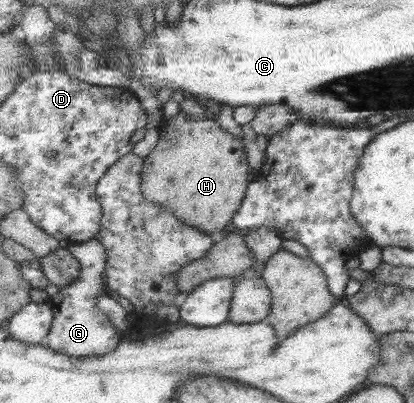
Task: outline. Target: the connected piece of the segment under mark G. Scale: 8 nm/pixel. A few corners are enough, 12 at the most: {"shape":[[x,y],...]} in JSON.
{"shape":[[96,239],[67,244],[80,260],[75,283],[48,302],[47,345],[74,357],[119,347],[97,298],[111,294],[108,254]]}

